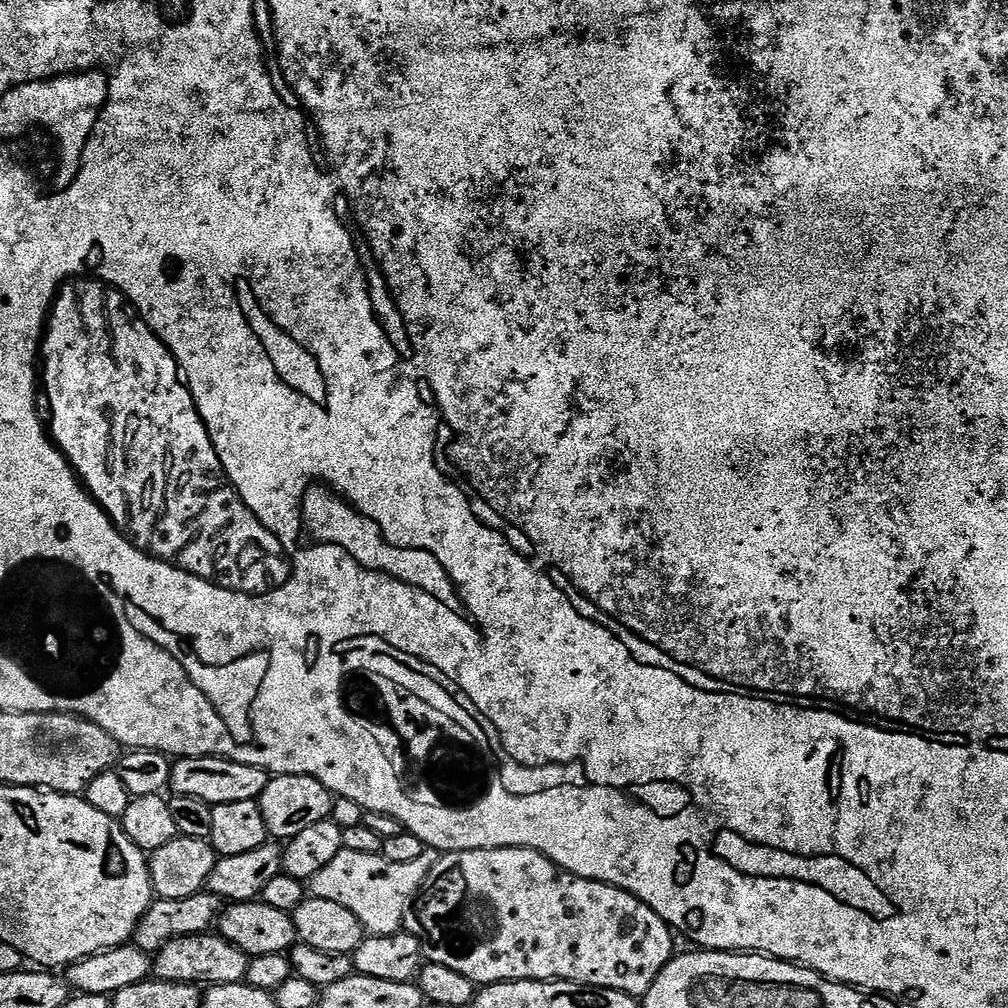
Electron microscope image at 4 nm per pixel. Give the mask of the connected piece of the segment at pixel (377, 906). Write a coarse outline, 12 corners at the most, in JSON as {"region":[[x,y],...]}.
{"region":[[344,850],[310,892],[346,906],[365,933],[403,929],[437,859]]}

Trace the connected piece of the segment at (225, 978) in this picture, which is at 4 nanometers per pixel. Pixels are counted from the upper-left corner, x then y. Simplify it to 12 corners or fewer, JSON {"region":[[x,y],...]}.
{"region":[[219,934],[175,936],[155,979],[211,986],[248,979],[250,957]]}

